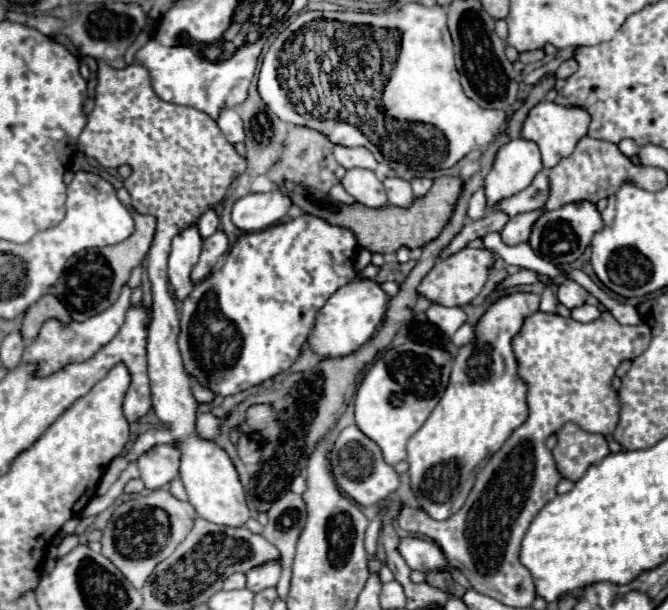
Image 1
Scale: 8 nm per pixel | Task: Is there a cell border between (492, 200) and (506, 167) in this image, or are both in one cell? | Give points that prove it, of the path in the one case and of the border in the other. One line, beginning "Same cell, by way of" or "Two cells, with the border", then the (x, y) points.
Same cell, by way of (498, 182)

